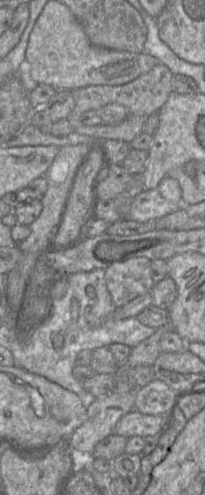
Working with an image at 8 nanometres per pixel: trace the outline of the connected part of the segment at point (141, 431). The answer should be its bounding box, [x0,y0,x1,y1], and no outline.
[113,409,167,438]

